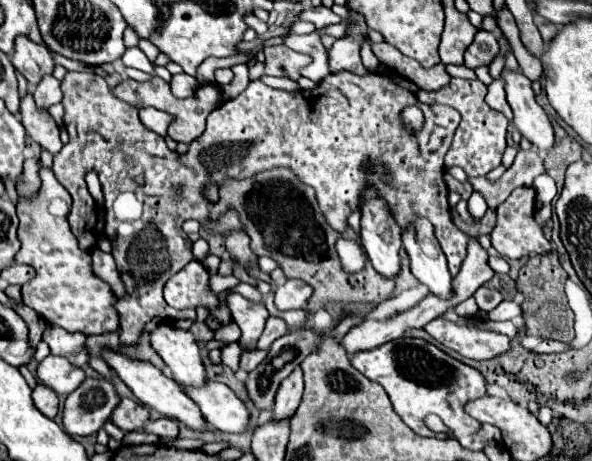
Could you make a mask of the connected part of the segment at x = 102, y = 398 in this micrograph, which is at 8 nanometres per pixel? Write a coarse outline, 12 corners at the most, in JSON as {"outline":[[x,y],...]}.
{"outline":[[85,378],[65,400],[63,428],[95,434],[117,402],[109,380]]}

